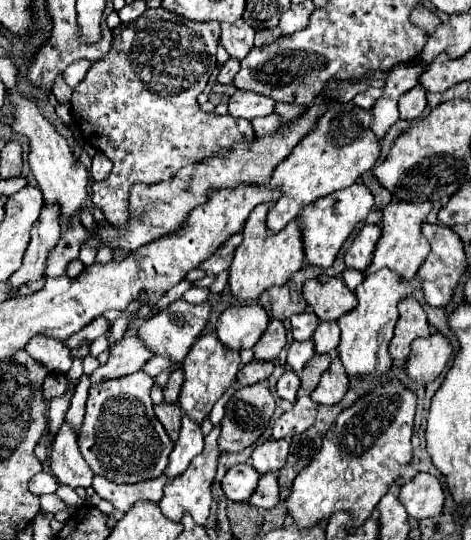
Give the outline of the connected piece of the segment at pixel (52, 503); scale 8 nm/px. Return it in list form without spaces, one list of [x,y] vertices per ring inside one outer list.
[[[43,494],[43,496],[41,496],[41,508],[43,508],[45,512],[55,514],[55,512],[67,508],[67,506],[63,504],[63,500],[61,500],[57,494]]]

